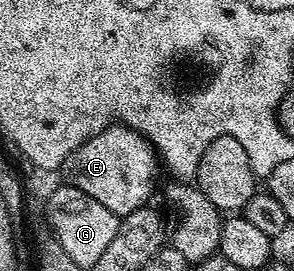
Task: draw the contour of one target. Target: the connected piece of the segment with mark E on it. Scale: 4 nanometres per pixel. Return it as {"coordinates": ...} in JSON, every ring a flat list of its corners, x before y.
{"coordinates":[[123,131,96,133,91,139,79,146,67,162,69,169,68,184,79,191,91,195,107,211,123,218,131,211,144,209,150,204,149,196,153,193,153,180,157,177,159,157,147,139,140,135,127,135]]}

